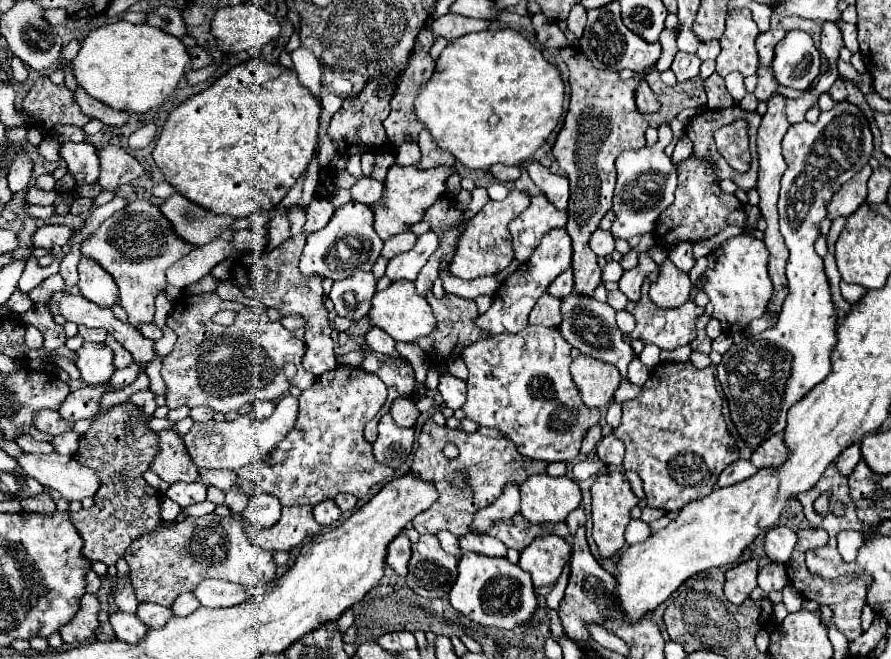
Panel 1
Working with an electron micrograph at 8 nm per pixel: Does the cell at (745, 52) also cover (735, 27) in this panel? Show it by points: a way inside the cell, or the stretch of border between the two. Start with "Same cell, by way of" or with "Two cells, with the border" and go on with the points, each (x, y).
Same cell, by way of (736, 51)

